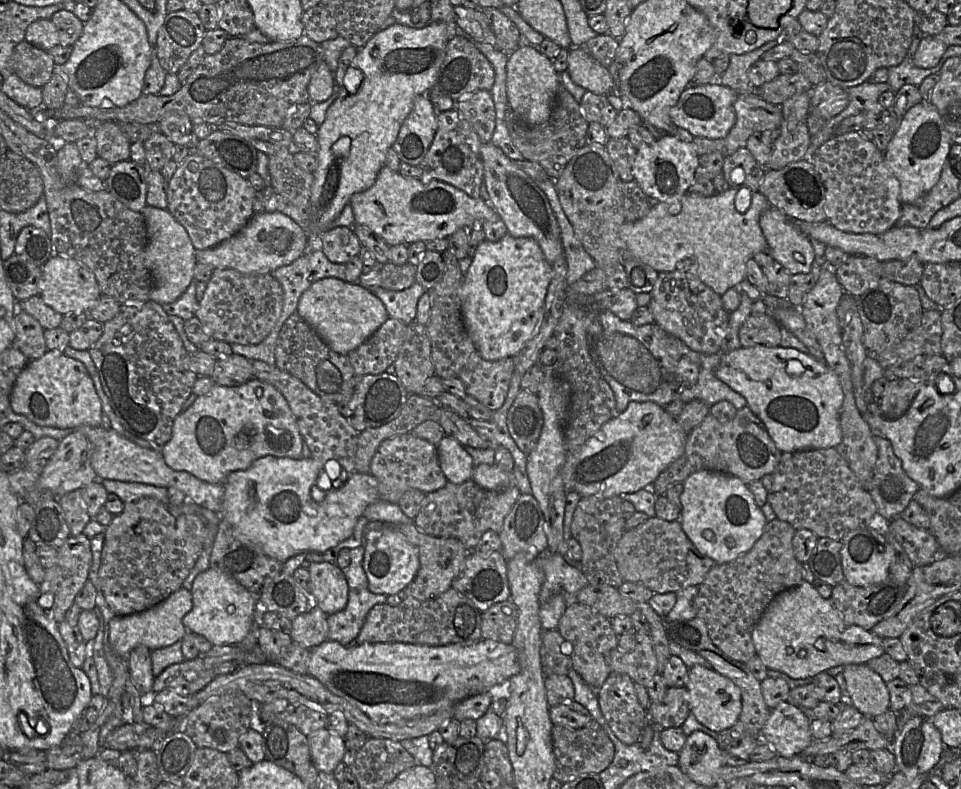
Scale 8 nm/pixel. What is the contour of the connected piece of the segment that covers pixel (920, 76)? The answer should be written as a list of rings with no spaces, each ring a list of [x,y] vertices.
[[[915,24],[912,34],[912,42],[904,60],[897,66],[888,68],[888,81],[890,90],[896,93],[901,87],[906,84],[919,86],[923,80],[931,74],[940,72],[943,64],[941,59],[939,63],[933,68],[919,68],[913,62],[913,56],[918,49],[920,41],[924,34],[920,28]]]

